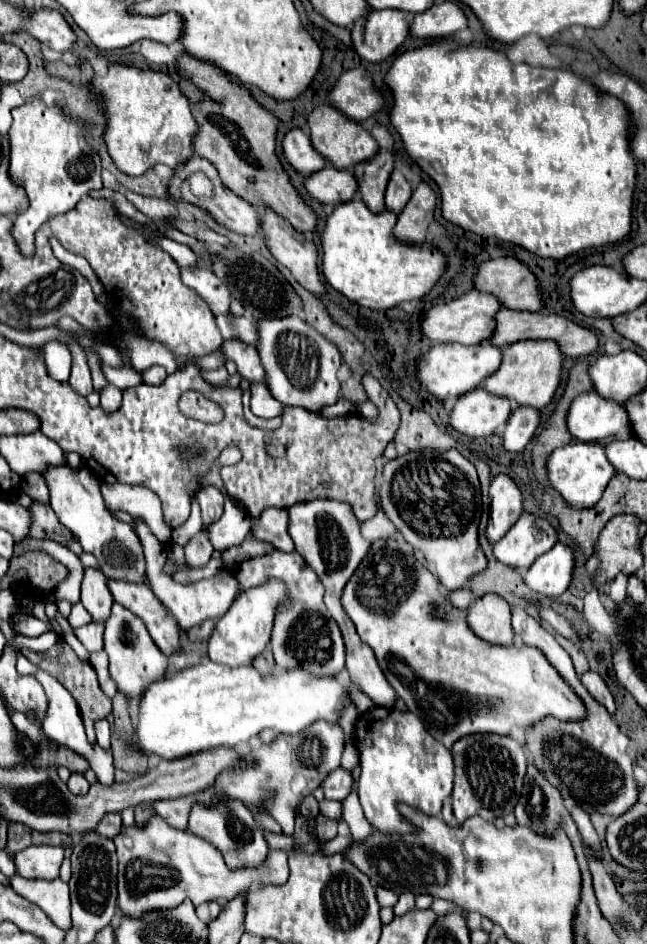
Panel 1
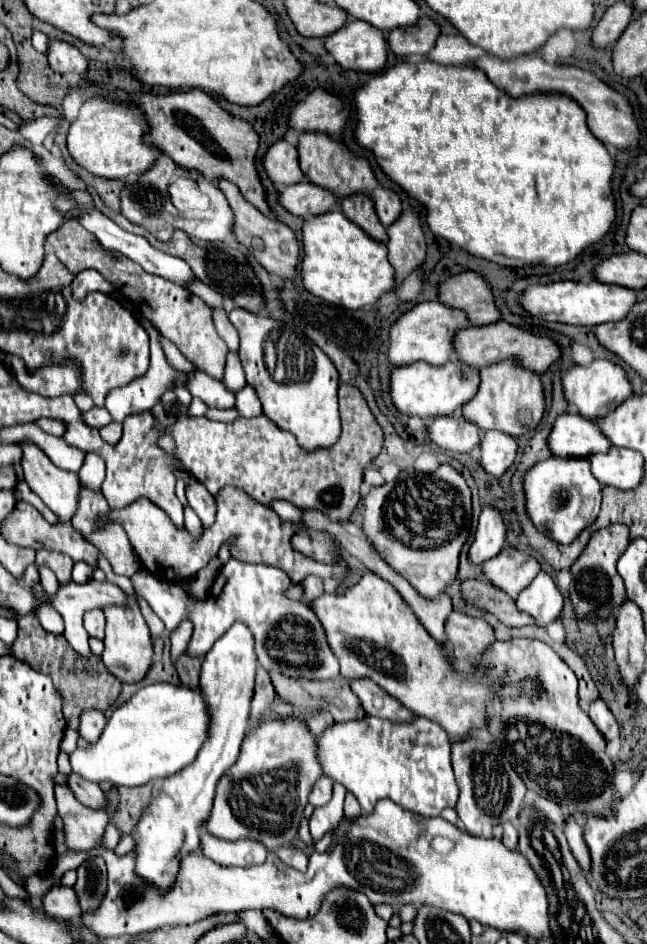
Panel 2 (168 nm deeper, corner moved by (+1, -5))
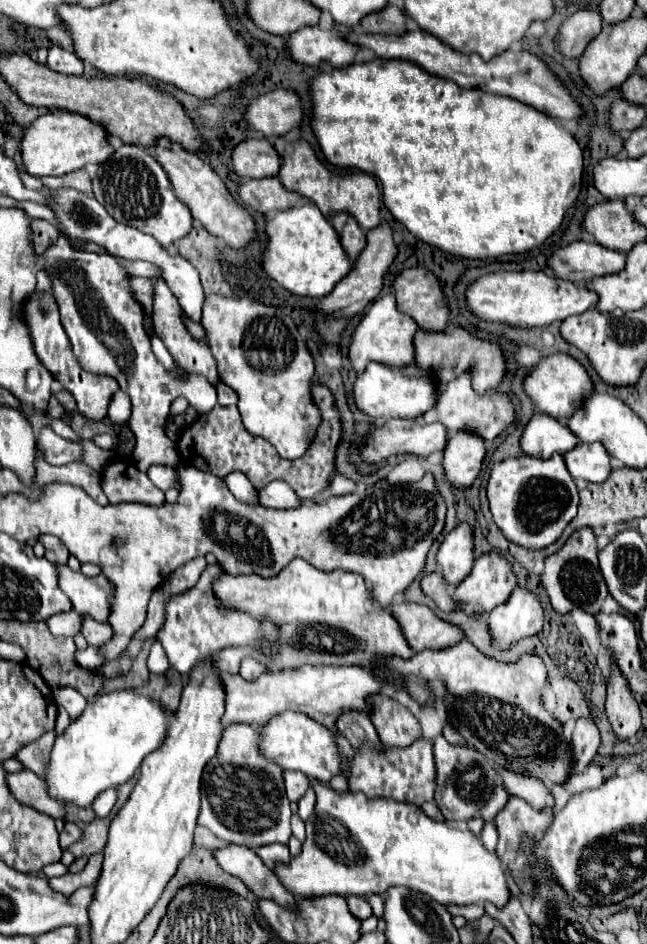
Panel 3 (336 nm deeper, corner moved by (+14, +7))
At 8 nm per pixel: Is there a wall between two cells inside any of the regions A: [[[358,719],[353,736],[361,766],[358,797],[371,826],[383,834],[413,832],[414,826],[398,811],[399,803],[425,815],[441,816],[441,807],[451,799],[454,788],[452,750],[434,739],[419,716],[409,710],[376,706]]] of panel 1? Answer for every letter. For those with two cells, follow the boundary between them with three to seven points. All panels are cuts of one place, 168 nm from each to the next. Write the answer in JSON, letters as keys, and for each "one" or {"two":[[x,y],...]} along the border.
{"A":"one"}

